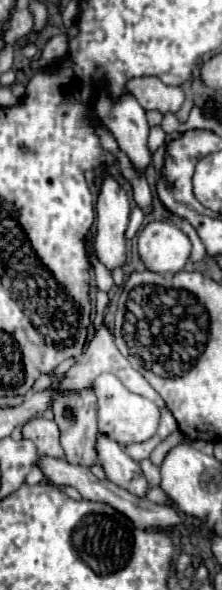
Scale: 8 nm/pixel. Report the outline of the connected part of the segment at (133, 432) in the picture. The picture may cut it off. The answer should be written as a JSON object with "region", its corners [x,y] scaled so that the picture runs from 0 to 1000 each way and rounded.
{"region":[[[455,634],[428,647],[419,647],[419,664],[437,671],[437,715],[446,715],[446,725],[455,732],[482,732],[509,746],[527,746],[536,753],[572,756],[572,753],[599,753],[599,749],[653,749],[671,746],[698,732],[707,732],[707,722],[716,722],[716,692],[626,671],[626,668],[590,668],[527,637],[509,634]]]}

